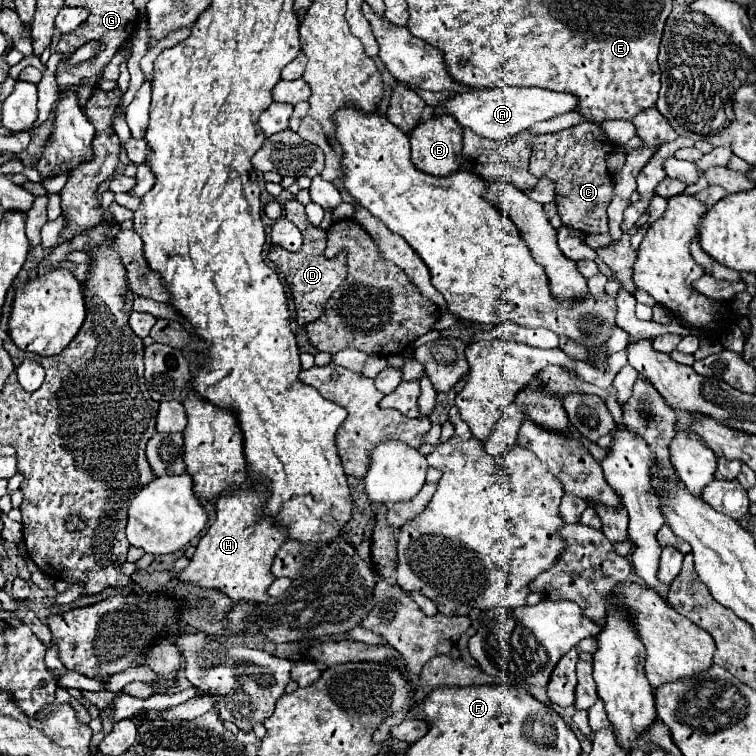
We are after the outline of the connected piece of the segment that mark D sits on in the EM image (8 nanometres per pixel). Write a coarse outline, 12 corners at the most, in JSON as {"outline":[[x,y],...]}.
{"outline":[[289,200],[285,216],[303,246],[267,254],[291,282],[301,326],[323,314],[349,272],[345,254],[325,258],[325,230]]}

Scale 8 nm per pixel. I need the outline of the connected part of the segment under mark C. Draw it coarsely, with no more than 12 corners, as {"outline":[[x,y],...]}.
{"outline":[[591,122],[533,140],[565,226],[609,232],[611,140]]}

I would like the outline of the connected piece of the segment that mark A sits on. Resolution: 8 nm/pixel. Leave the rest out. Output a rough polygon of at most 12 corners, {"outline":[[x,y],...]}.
{"outline":[[543,88],[455,94],[435,114],[489,140],[575,110]]}

